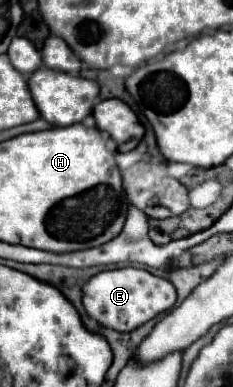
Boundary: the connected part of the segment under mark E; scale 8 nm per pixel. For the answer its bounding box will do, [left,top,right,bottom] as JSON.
[83,267,175,331]

